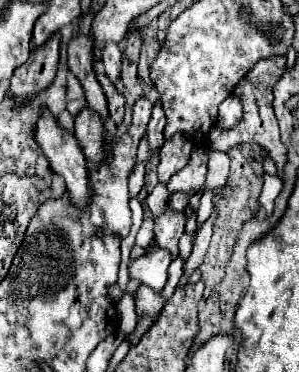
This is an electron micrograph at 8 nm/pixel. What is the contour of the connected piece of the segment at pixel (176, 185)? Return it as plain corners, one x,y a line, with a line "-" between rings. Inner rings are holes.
195,146
185,170
179,170
167,184
169,195
183,190
183,192
197,192
205,184
207,172
207,156
209,150
203,146

